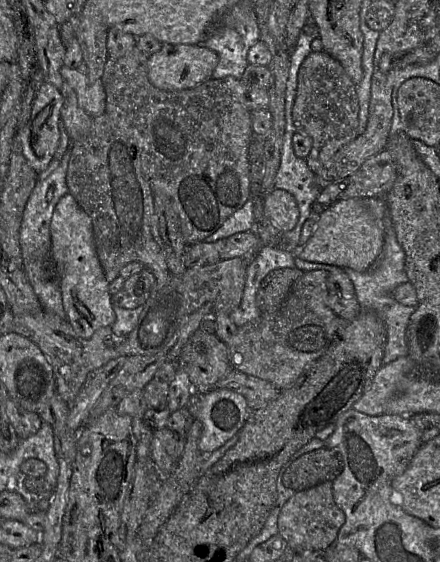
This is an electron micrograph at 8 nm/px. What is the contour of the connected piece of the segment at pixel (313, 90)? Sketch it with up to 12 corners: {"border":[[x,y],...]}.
{"border":[[324,51],[304,59],[293,122],[319,175],[358,136],[356,85]]}

